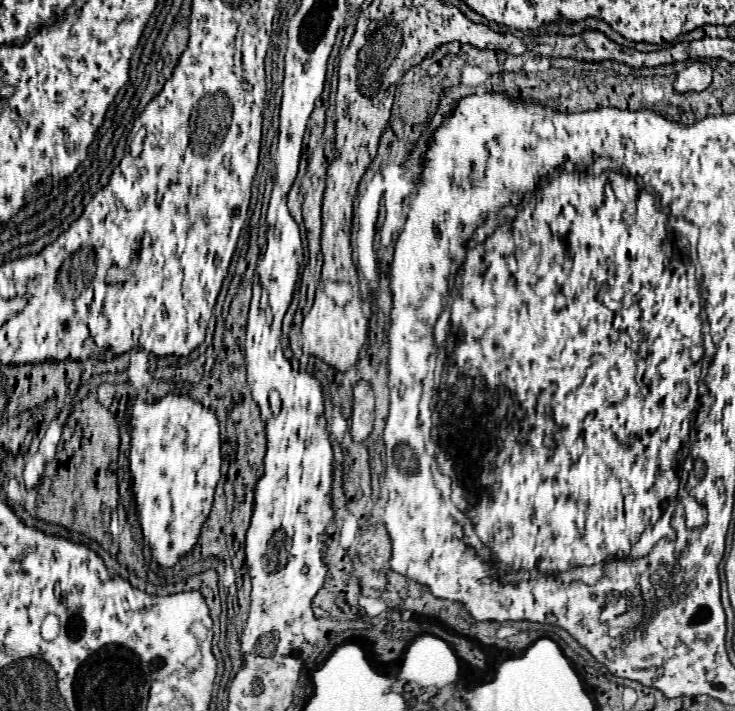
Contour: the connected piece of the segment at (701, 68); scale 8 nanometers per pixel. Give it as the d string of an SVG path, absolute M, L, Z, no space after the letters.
M692 62L674 78L676 92L702 92L712 84L712 68L706 62Z

